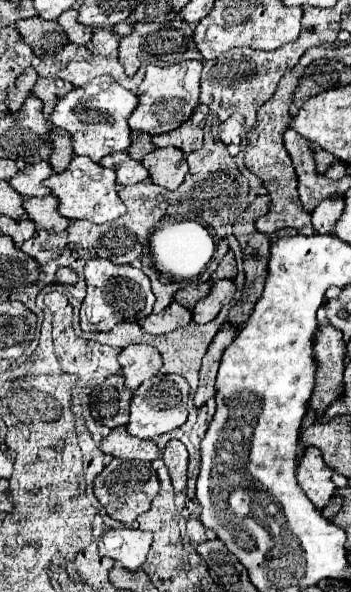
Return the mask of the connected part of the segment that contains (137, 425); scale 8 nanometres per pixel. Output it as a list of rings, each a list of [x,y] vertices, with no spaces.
[[[158,374],[148,378],[134,392],[130,404],[128,432],[138,438],[156,438],[164,432],[172,432],[174,428],[182,426],[188,418],[188,394],[190,394],[190,384],[180,374]]]

